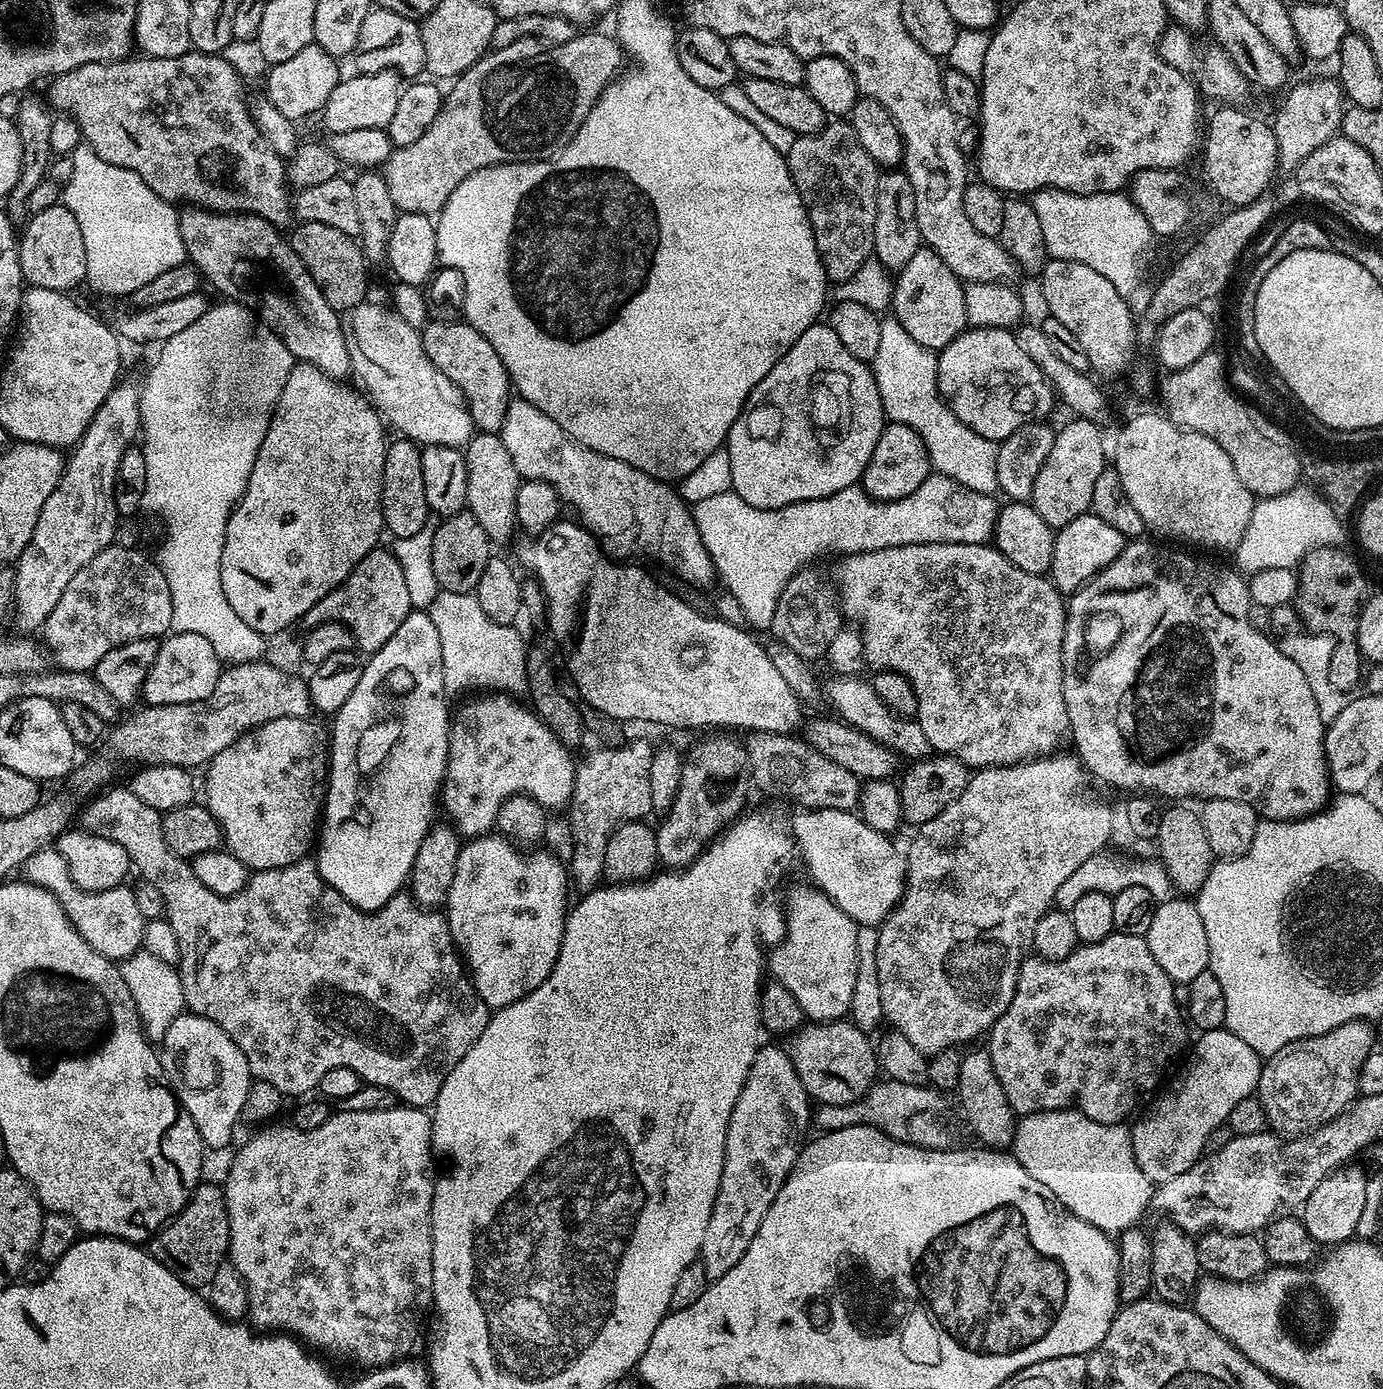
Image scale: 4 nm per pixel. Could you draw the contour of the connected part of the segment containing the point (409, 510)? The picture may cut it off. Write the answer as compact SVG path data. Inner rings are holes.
M397 438L384 450L384 469L380 483L380 513L387 535L395 539L413 537L429 527L430 509L426 502L426 486L422 483L422 448L414 440Z

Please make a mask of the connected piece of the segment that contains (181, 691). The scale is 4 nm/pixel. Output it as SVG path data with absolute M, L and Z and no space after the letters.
M173 631L159 641L152 669L144 679L143 703L155 706L205 700L214 690L221 671L222 661L214 654L214 646L210 646L202 634Z

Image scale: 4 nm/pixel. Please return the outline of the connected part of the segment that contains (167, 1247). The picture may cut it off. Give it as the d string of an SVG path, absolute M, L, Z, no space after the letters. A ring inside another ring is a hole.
M200 1182L188 1205L147 1241L146 1248L183 1284L197 1290L207 1289L210 1278L214 1278L218 1266L222 1266L228 1256L228 1208L224 1205L223 1187L219 1183Z

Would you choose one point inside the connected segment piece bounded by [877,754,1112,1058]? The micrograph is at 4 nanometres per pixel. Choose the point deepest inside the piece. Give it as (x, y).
(983, 872)

